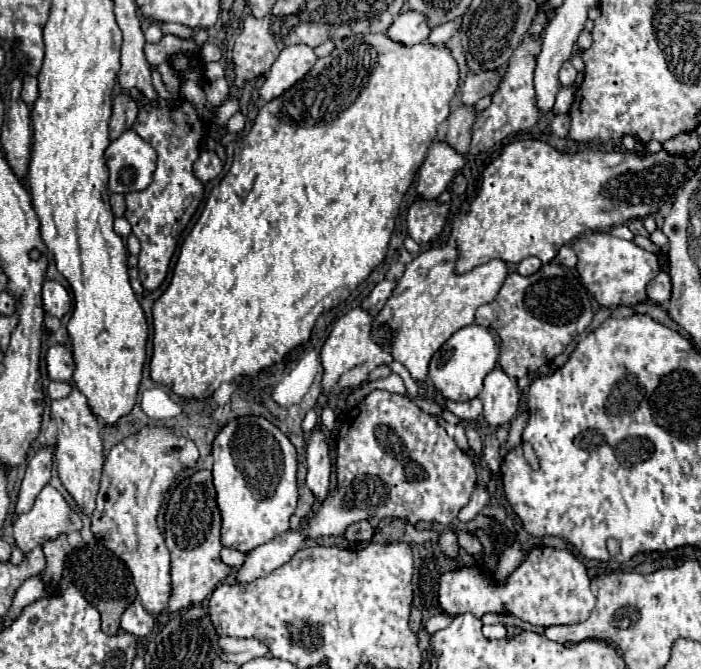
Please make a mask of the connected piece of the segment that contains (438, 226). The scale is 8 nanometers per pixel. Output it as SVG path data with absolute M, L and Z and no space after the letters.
M417 200L407 214L407 228L415 242L435 240L445 226L449 204L439 204L435 200Z

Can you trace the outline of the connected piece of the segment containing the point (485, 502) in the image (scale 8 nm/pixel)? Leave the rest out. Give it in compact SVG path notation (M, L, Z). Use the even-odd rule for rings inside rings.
M477 484L475 490L473 490L473 494L471 494L469 504L463 508L463 512L459 512L459 520L461 520L461 522L473 520L473 518L475 518L485 506L489 506L489 504L491 504L491 494L489 494L487 486Z

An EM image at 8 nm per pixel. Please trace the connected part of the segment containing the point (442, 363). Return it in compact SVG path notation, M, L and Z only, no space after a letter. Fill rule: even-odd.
M469 324L457 330L431 358L429 376L435 388L449 400L467 402L483 390L483 378L495 368L499 358L499 344L491 330L479 324Z

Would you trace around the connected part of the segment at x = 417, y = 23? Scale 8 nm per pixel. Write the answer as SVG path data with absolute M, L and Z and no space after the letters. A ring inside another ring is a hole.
M415 10L401 12L399 18L387 30L387 36L391 36L393 40L399 40L401 44L407 44L407 46L427 40L429 34L431 34L429 18L423 12L415 12Z

